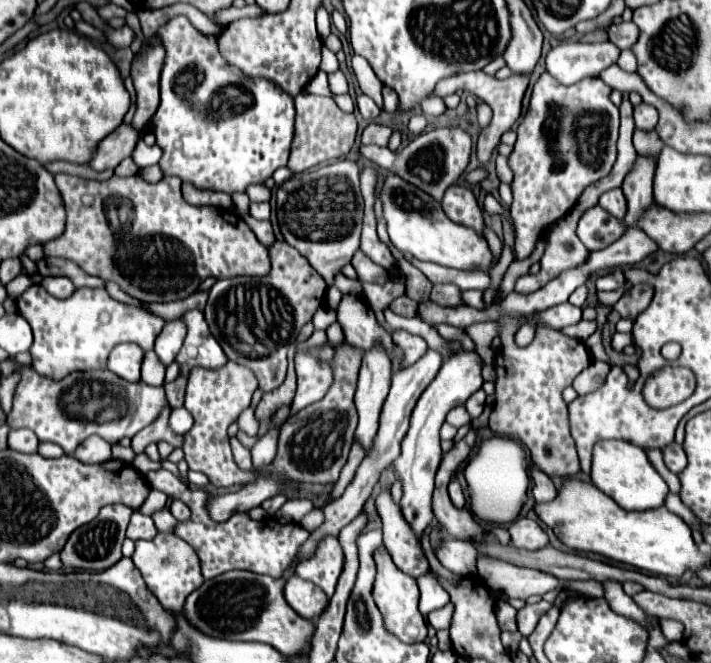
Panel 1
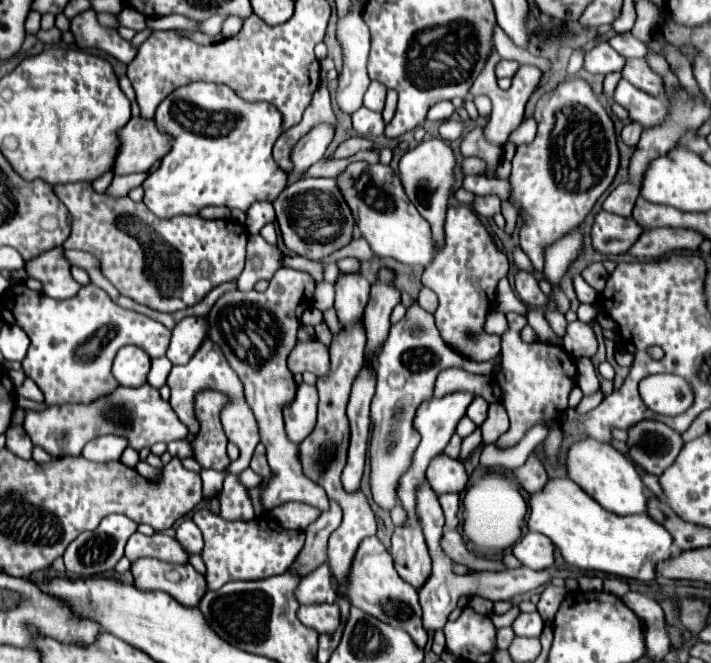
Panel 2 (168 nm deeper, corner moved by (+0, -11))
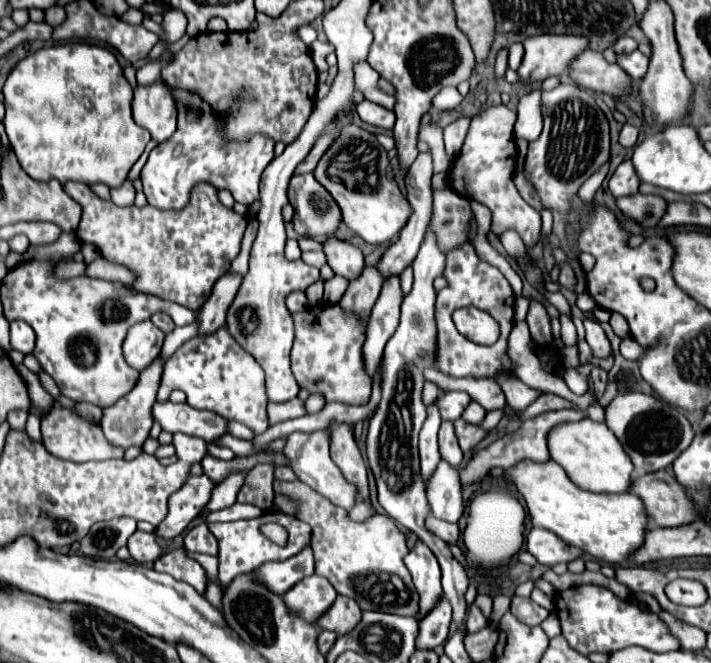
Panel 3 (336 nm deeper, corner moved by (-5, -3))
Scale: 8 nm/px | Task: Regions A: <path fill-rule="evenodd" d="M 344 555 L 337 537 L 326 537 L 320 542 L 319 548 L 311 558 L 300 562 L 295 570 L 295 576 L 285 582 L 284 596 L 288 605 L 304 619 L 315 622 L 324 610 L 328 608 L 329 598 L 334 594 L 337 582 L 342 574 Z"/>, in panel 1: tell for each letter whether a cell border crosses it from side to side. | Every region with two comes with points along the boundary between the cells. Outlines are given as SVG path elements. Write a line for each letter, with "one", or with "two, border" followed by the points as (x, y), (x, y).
A: two, border (295, 576), (310, 580), (329, 597)

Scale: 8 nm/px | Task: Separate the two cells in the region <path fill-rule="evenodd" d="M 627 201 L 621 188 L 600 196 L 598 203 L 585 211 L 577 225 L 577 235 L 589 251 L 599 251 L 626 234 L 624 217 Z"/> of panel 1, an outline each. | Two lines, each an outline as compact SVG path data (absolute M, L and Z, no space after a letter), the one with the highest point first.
M621 188L612 189L600 196L598 201L600 208L606 209L613 217L624 220L627 213L627 201Z
M598 204L587 209L577 225L578 238L589 251L607 248L626 232L624 220L613 217Z

